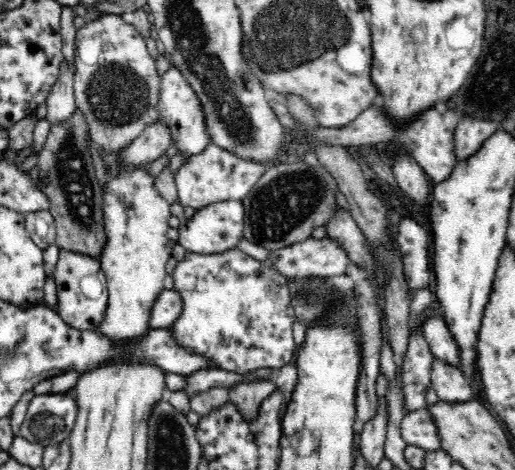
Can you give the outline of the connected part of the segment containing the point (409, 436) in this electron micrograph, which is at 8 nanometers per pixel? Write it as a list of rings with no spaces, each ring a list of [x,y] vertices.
[[[427,408],[406,412],[399,428],[407,445],[419,446],[426,451],[437,450],[441,446],[435,421]]]

